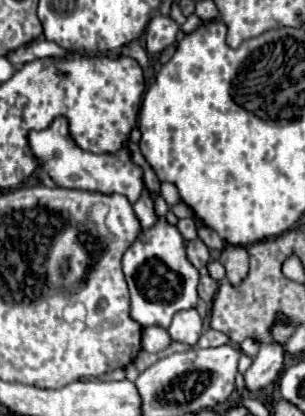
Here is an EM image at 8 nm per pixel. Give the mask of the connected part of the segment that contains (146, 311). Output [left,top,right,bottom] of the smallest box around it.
[122,197,200,329]

